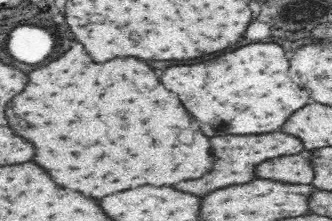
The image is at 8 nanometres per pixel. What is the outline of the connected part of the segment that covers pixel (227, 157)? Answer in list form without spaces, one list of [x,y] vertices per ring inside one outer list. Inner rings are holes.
[[[288,133],[224,135],[224,137],[212,137],[210,143],[212,143],[212,155],[214,155],[214,169],[206,177],[184,181],[184,183],[176,185],[178,191],[188,191],[188,193],[206,197],[210,191],[252,181],[254,179],[254,169],[262,161],[268,161],[268,159],[274,159],[274,157],[282,157],[282,155],[294,155],[294,153],[300,153],[302,151],[300,139],[296,139],[296,137],[288,135]]]

